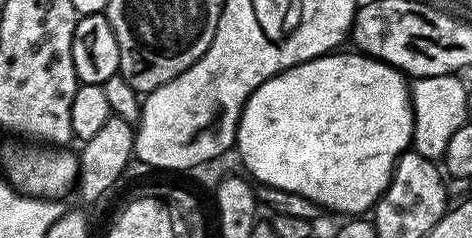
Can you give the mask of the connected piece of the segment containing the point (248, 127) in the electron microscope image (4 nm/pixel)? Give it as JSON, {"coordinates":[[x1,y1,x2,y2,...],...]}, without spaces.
{"coordinates":[[343,53,322,55,313,61,305,61,301,65,285,69,279,75,274,75,269,81,265,81,260,85,249,96,243,107,243,112,239,118,239,128,235,134,235,147,237,152,239,151,240,161,243,162,244,169,242,168,242,170,256,184,285,189,289,193,309,197,309,201,313,201,320,209,327,210,328,207,329,210,343,215,339,217,363,217,374,208,375,202,383,196,391,180,391,175,395,171,396,161,401,158,404,151,411,147,411,134,413,133,413,121,415,120,411,108,411,89,408,76,396,67,390,67,388,63,381,62,380,59,373,59,371,56,362,53,339,54]]}

